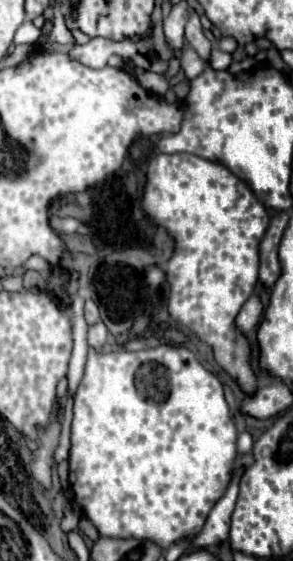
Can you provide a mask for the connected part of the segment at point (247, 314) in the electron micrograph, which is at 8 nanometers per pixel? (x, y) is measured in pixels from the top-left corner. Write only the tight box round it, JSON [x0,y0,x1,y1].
[234,295,262,333]

